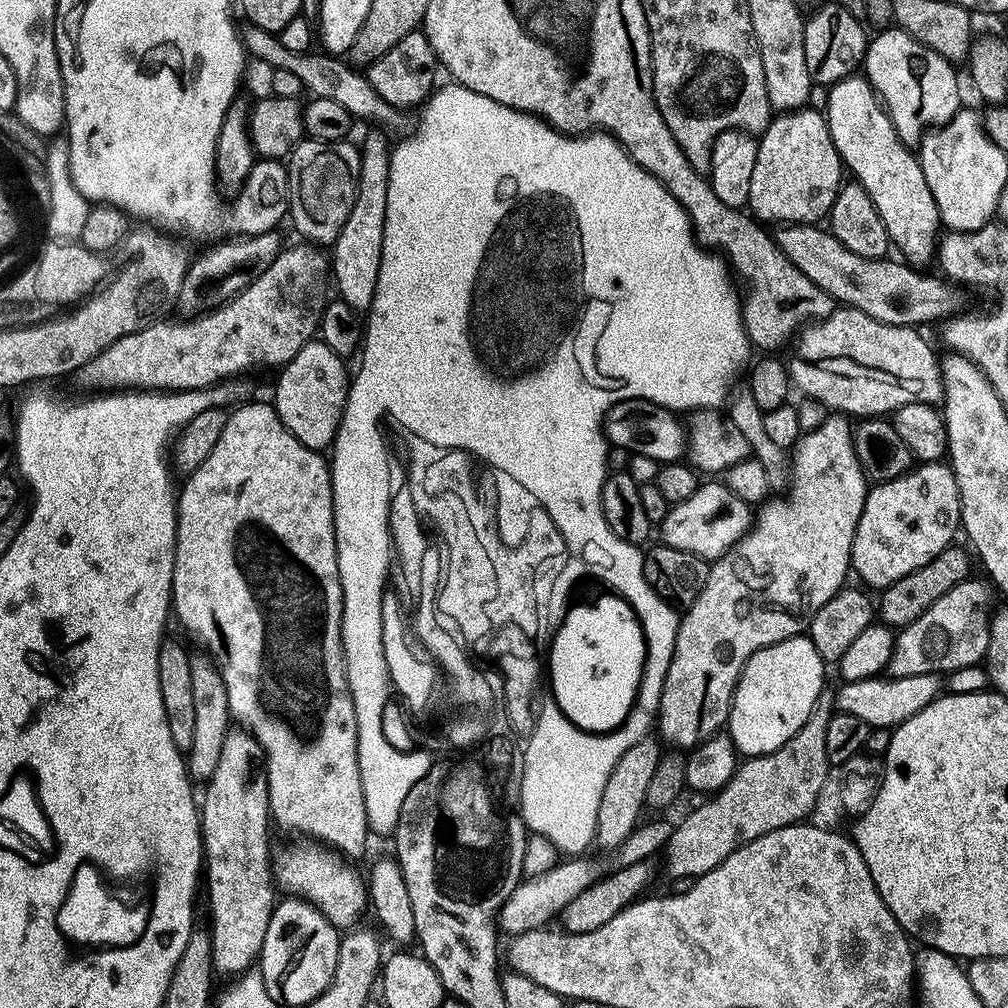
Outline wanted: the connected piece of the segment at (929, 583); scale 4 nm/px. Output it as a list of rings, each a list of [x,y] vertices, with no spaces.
[[[956,547],[944,548],[942,554],[930,558],[930,562],[926,562],[926,566],[918,566],[918,570],[906,574],[906,578],[898,578],[898,582],[883,589],[879,593],[880,600],[878,596],[879,623],[886,624],[893,630],[905,628],[907,624],[919,618],[923,612],[930,610],[930,606],[934,606],[934,602],[938,602],[938,598],[942,598],[942,594],[946,594],[954,586],[969,579],[971,572],[968,571],[972,568],[973,557],[967,547],[964,547],[965,549]]]

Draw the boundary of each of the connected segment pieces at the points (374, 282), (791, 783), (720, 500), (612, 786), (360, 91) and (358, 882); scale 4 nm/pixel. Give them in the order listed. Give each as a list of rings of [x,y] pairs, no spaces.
[[[372,130],[360,149],[360,181],[356,187],[354,210],[346,218],[346,226],[330,245],[330,276],[339,299],[345,300],[357,314],[367,313],[372,306],[374,290],[378,286],[378,270],[382,266],[382,238],[386,226],[386,190],[390,174],[392,148],[383,131]]]
[[[825,690],[794,738],[770,754],[747,757],[723,790],[705,799],[708,800],[705,804],[698,805],[684,821],[675,825],[666,847],[668,872],[674,879],[687,881],[706,874],[726,862],[734,850],[754,842],[754,838],[811,817],[808,815],[815,810],[830,771],[826,758],[826,726],[830,726],[833,714],[834,696]]]
[[[723,482],[701,483],[700,489],[686,502],[671,505],[664,521],[658,525],[659,539],[674,546],[674,550],[686,550],[706,561],[714,561],[723,552],[729,552],[752,527],[753,509],[742,498],[738,498]]]
[[[649,734],[634,742],[622,758],[610,770],[610,778],[606,778],[606,790],[602,790],[602,802],[598,802],[598,818],[596,819],[595,847],[613,850],[622,846],[633,830],[641,823],[640,811],[645,811],[645,798],[650,778],[658,767],[662,753],[662,744],[655,735]]]
[[[245,23],[243,27],[242,39],[245,53],[251,59],[253,56],[254,59],[268,64],[269,69],[291,70],[301,80],[305,93],[315,98],[330,98],[330,102],[338,102],[338,106],[345,108],[357,121],[373,120],[376,123],[373,125],[379,126],[385,133],[393,134],[392,132],[398,131],[403,126],[405,113],[395,108],[390,102],[386,102],[386,98],[382,98],[378,90],[374,90],[367,75],[353,67],[347,59],[331,54],[315,56],[315,51],[312,50],[306,52],[286,50],[286,46],[282,46],[277,33],[267,32],[262,30],[262,26],[249,23]]]
[[[319,842],[288,844],[271,857],[274,884],[292,898],[307,900],[338,930],[348,930],[361,923],[360,915],[369,907],[365,877],[351,868],[345,857]]]

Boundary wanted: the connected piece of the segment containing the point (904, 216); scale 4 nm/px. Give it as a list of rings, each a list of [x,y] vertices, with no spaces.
[[[848,75],[827,89],[828,129],[830,138],[834,138],[834,146],[838,150],[843,167],[853,172],[855,179],[870,194],[878,214],[888,231],[888,239],[893,245],[900,247],[899,255],[913,266],[933,263],[938,252],[938,237],[942,232],[938,206],[934,202],[934,194],[930,194],[930,186],[926,182],[926,174],[922,170],[917,153],[909,145],[901,142],[894,126],[888,117],[876,91],[863,75]]]

